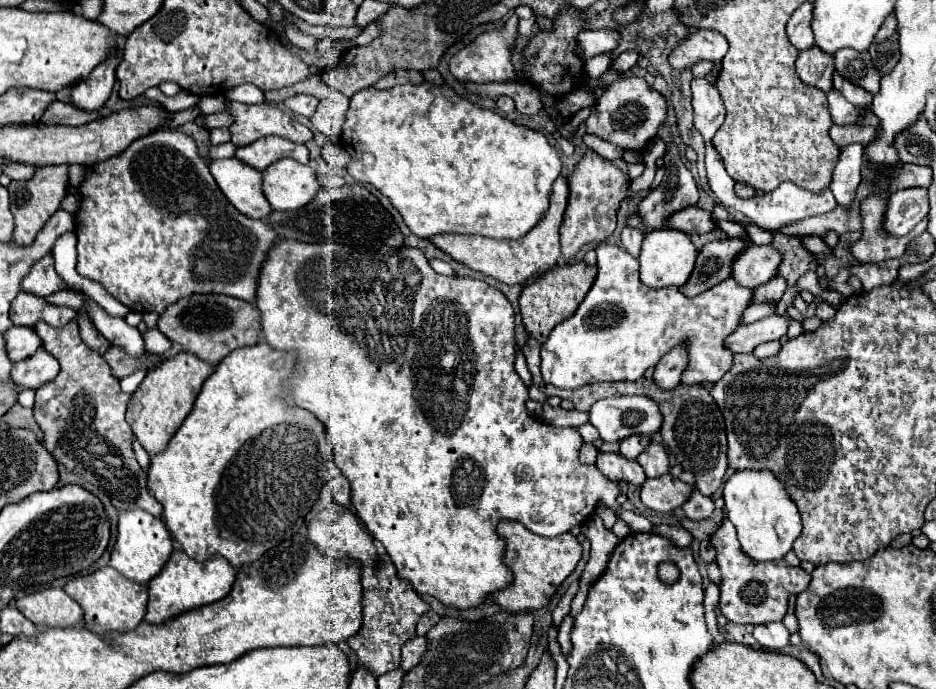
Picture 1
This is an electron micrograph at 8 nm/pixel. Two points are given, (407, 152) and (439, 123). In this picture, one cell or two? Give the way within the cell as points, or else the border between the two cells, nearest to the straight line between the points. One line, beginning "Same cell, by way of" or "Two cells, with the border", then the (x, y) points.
Same cell, by way of (415, 153), (447, 140)

